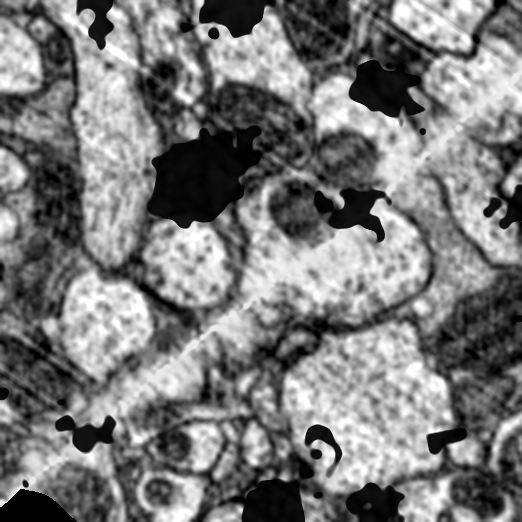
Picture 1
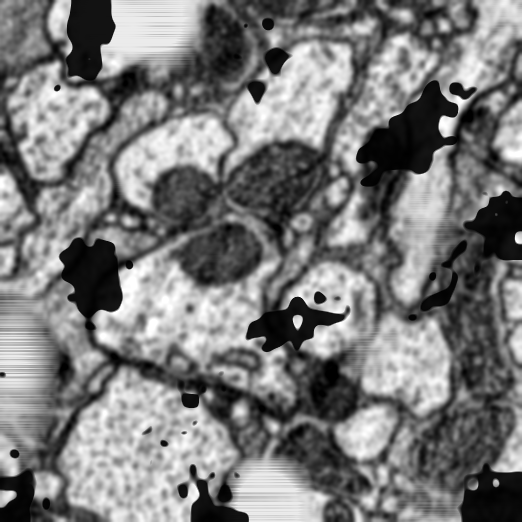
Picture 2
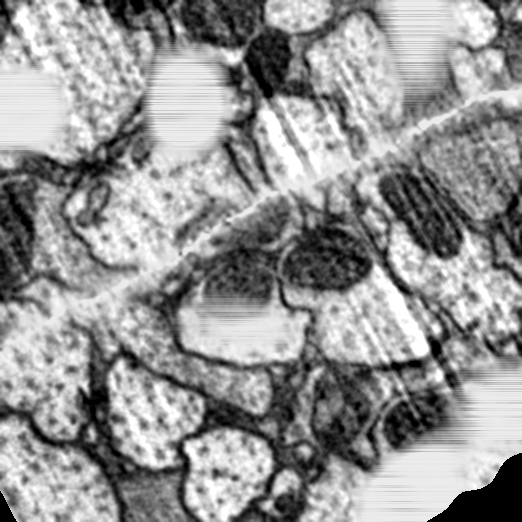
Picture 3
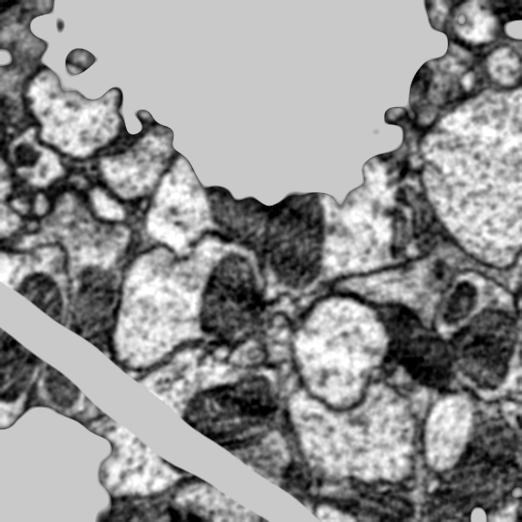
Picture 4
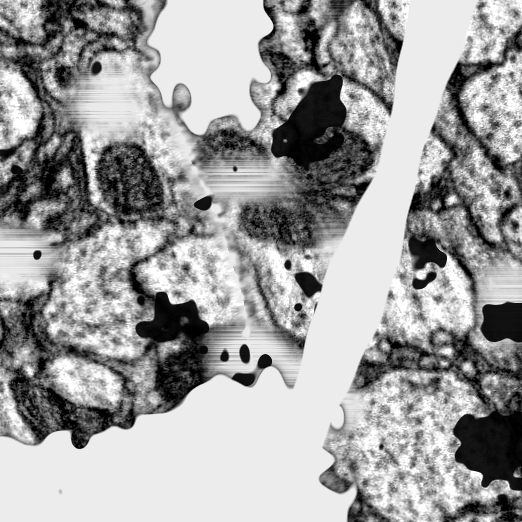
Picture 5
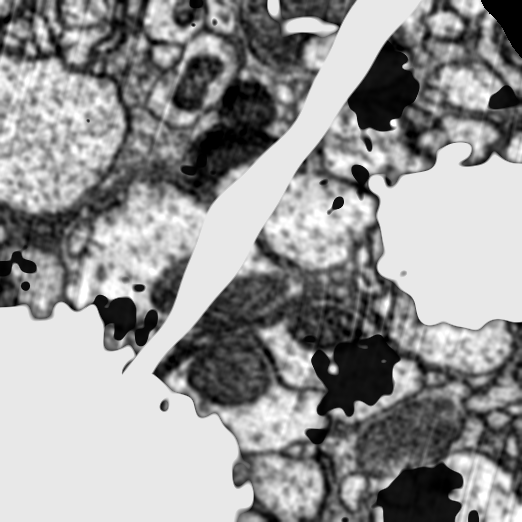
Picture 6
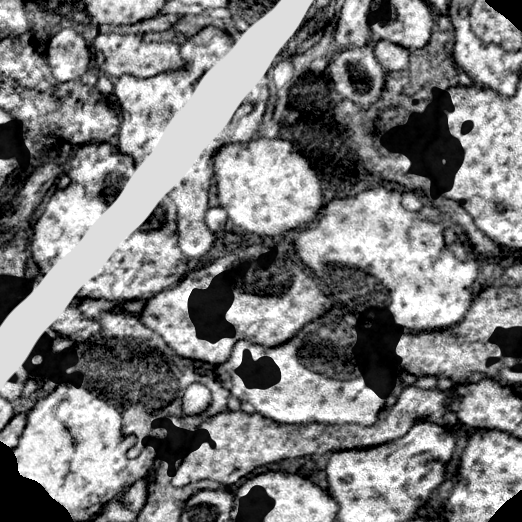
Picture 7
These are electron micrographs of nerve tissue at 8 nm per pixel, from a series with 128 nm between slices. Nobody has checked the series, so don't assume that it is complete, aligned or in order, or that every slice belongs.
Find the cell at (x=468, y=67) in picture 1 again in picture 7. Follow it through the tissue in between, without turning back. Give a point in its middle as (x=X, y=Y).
(x=376, y=487)

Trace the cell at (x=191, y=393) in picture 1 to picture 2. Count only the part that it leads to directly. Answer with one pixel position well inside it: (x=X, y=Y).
(x=364, y=434)

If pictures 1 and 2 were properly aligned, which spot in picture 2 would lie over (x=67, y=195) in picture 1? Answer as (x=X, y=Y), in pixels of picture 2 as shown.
(x=461, y=261)

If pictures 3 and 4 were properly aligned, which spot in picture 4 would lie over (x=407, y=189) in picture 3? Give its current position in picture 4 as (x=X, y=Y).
(x=250, y=404)

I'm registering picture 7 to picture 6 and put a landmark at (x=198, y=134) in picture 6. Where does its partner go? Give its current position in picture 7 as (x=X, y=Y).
(x=343, y=128)

